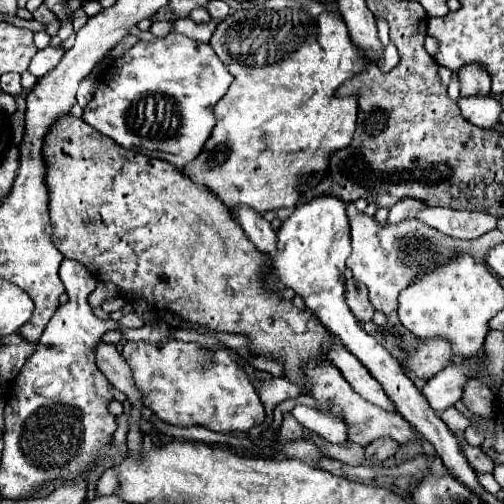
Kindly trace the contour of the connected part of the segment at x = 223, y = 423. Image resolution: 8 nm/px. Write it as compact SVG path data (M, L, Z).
M163 339L161 347L149 341L127 341L121 353L125 361L131 365L135 385L143 393L145 407L149 407L165 423L177 427L199 425L217 433L231 433L231 431L247 433L249 429L265 421L265 407L259 395L255 393L255 387L251 385L243 367L235 361L235 357L225 347L205 349L199 343L185 343L177 339Z

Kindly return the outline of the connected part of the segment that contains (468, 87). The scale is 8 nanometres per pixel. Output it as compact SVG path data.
M465 65L459 75L461 85L461 97L475 97L475 95L489 95L491 93L491 81L489 73L481 69L481 65Z

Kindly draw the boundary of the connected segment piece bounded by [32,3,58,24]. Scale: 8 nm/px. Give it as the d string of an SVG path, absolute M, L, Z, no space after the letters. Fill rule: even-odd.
M43 3L41 6L39 6L33 13L33 19L45 24L50 23L55 20L58 20L56 15L50 11L46 5Z

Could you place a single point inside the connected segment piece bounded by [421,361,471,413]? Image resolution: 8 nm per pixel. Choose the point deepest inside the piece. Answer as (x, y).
(444, 390)

